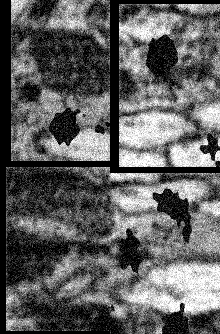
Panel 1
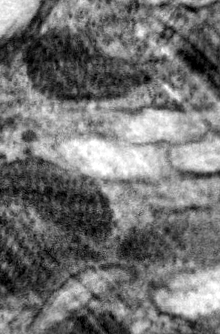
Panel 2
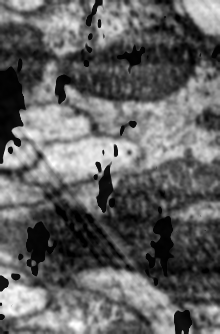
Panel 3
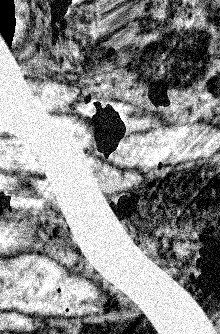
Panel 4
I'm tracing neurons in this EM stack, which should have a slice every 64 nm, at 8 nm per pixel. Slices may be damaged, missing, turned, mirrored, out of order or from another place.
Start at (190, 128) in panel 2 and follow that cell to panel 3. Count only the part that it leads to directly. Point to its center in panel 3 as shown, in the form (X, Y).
(41, 124)

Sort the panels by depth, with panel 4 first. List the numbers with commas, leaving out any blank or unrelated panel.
4, 1, 2, 3

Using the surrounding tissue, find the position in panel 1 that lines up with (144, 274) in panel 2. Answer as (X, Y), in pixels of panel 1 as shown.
(146, 276)

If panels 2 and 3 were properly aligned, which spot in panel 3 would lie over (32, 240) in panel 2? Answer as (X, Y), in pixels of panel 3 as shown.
(189, 239)

